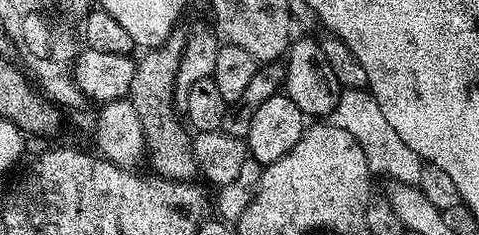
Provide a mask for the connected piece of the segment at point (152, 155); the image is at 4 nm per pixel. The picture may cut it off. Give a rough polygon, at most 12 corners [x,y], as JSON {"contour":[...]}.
{"contour":[[185,30],[137,60],[128,96],[148,163],[181,176],[191,132],[174,105]]}

